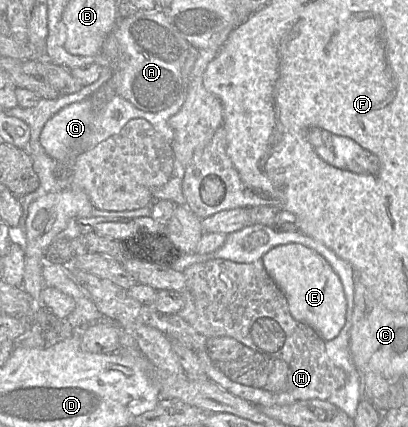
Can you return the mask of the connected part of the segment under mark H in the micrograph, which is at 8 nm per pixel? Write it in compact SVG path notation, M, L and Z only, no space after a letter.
M213 259L202 263L195 263L183 271L187 290L195 302L195 320L191 324L194 334L194 352L199 357L206 376L227 392L240 397L255 406L283 406L308 399L327 400L336 390L346 383L346 373L337 367L328 357L324 340L308 325L295 320L288 308L287 300L282 290L266 272L262 260L252 263L236 263L226 259Z

